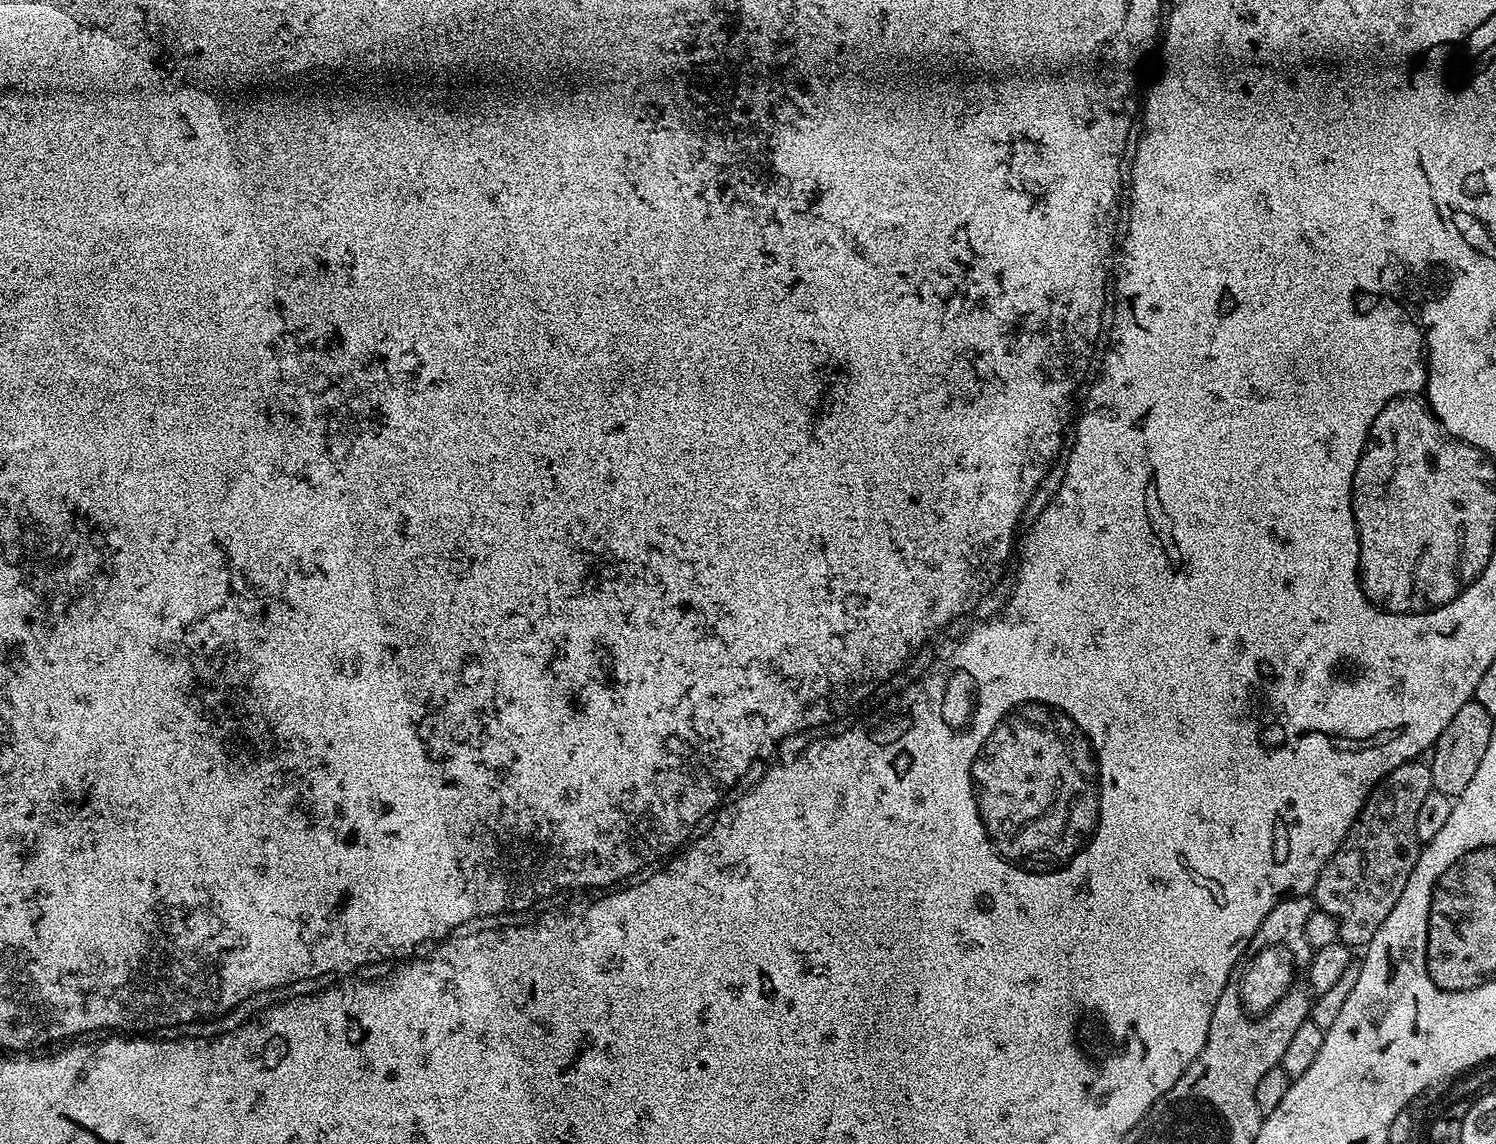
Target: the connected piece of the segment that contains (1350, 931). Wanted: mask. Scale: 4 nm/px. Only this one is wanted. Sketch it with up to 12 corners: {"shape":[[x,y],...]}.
{"shape":[[1420,758],[1372,789],[1314,904],[1363,949],[1402,898],[1433,790]]}

